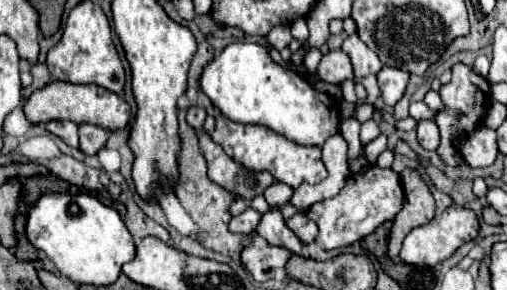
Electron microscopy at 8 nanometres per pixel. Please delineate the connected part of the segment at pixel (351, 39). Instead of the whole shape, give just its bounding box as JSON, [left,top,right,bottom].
[341,35,383,77]

